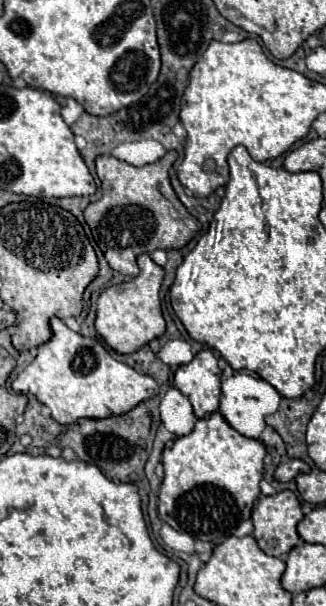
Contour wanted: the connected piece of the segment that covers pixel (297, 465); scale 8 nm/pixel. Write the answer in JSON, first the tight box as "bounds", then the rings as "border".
{"bounds":[274,460,310,482],"border":[[[286,460],[286,462],[282,462],[282,464],[276,468],[274,480],[278,480],[278,482],[290,482],[290,480],[294,480],[298,474],[306,474],[308,470],[310,470],[310,466],[308,466],[306,462],[302,462],[302,460]]]}

